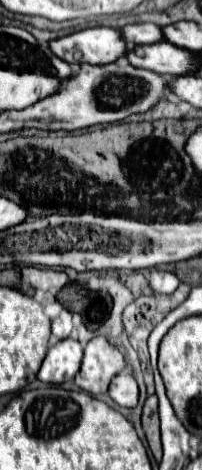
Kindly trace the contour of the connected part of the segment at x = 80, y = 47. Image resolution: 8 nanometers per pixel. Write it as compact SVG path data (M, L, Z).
M92 27L72 33L68 37L52 41L50 49L70 65L106 65L118 61L120 57L126 57L128 53L122 31L110 27Z

